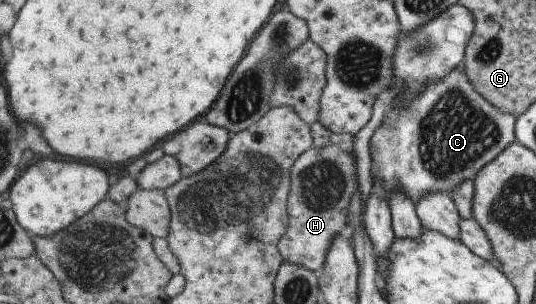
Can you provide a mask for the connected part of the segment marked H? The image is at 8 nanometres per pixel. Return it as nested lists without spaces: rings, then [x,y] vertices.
[[[336,145],[314,148],[296,158],[290,170],[288,194],[288,230],[278,242],[284,262],[320,272],[329,254],[333,238],[349,230],[349,206],[358,190],[353,152],[343,152]]]

